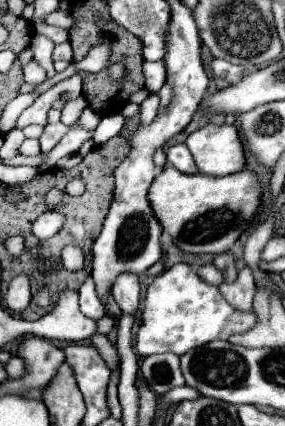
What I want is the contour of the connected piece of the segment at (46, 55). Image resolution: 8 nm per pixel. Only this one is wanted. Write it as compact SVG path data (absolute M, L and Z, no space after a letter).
M35 34L31 40L33 58L37 60L47 72L48 78L53 78L56 74L52 61L52 53L54 49L54 42L47 37Z

